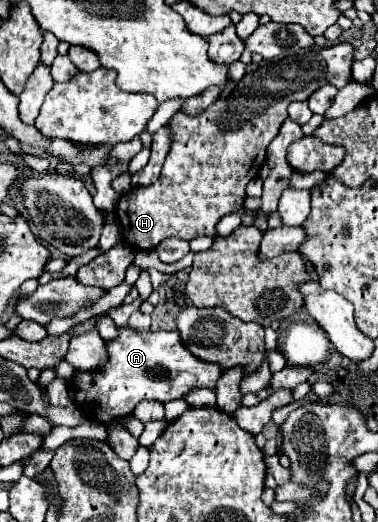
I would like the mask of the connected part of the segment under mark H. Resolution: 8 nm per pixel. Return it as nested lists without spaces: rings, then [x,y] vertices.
[[[345,41],[321,51],[283,57],[253,73],[247,71],[227,99],[213,103],[203,113],[195,117],[175,113],[169,121],[175,137],[159,181],[149,187],[133,187],[119,199],[117,217],[125,241],[143,251],[157,247],[167,237],[185,241],[197,235],[215,237],[215,223],[223,215],[243,209],[245,187],[265,163],[267,145],[277,135],[281,121],[285,121],[287,105],[291,101],[307,101],[323,85],[345,87],[351,81],[353,51],[355,47]]]

